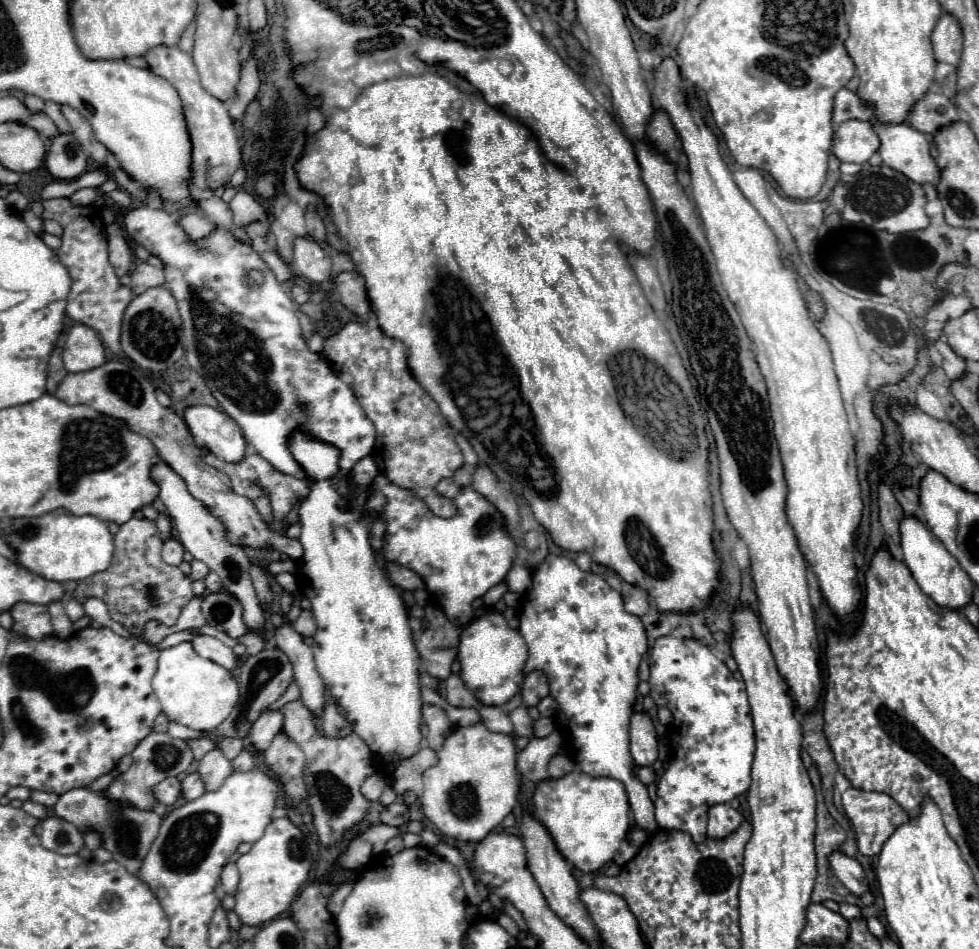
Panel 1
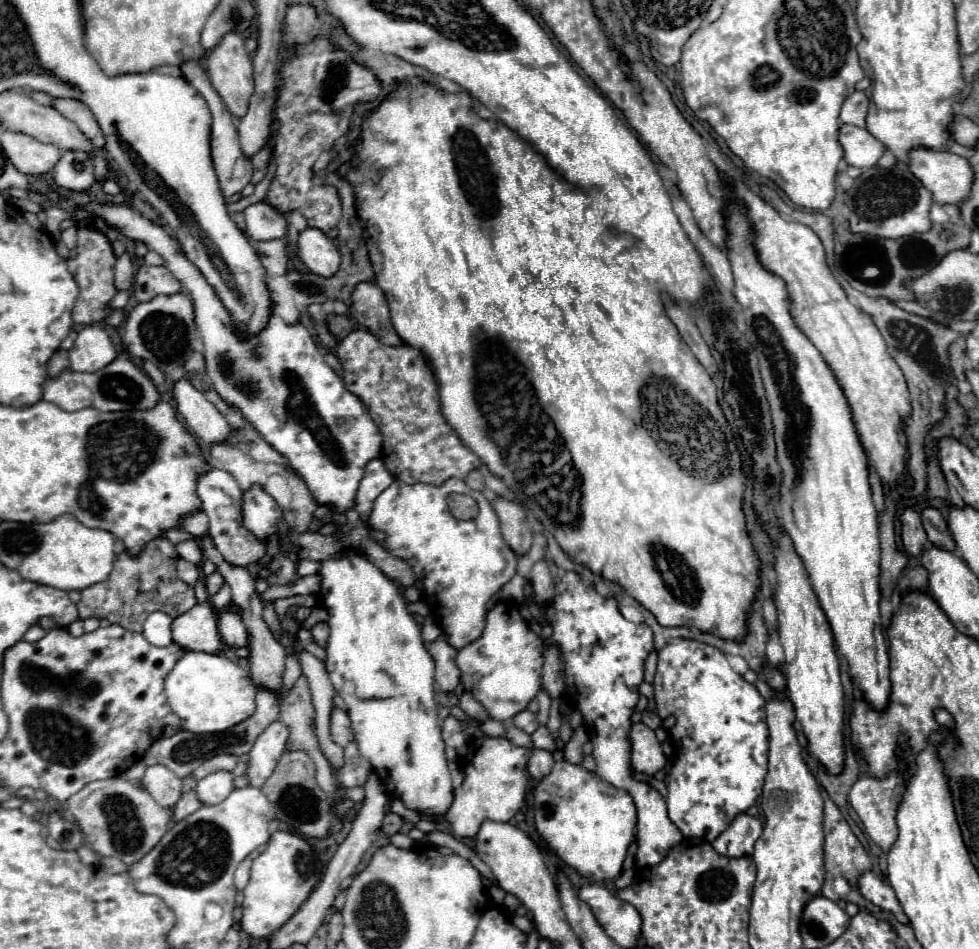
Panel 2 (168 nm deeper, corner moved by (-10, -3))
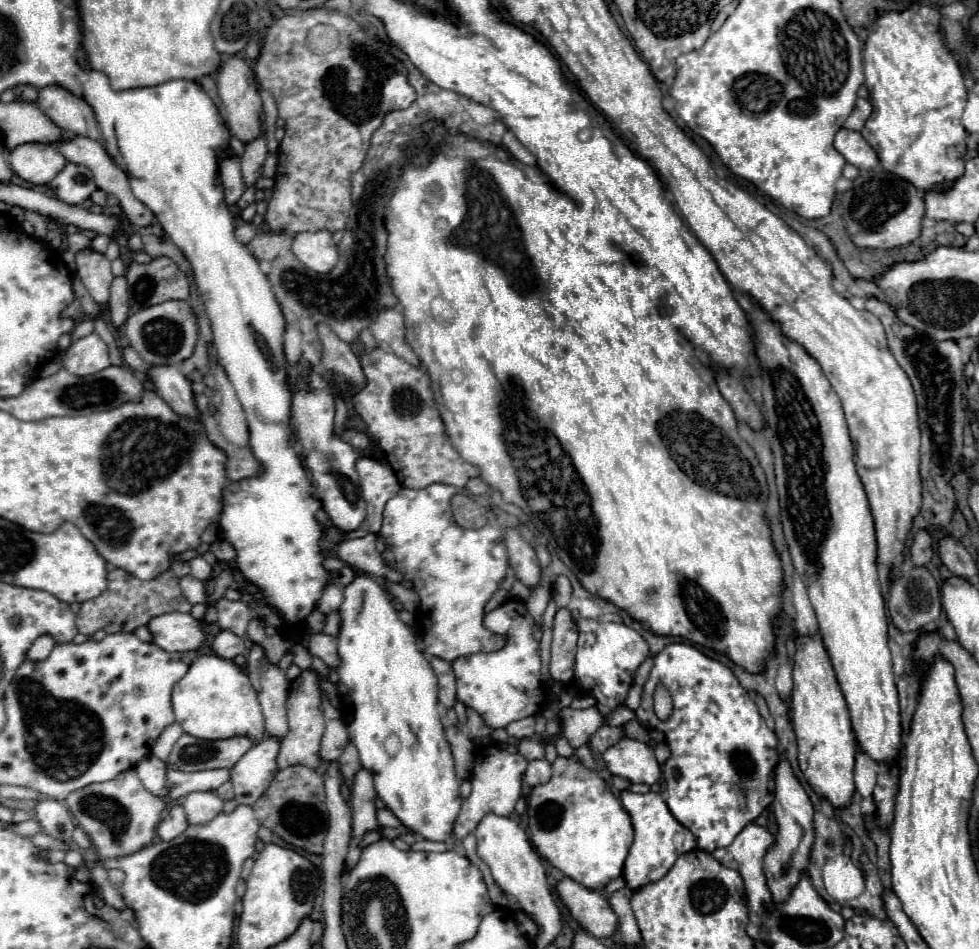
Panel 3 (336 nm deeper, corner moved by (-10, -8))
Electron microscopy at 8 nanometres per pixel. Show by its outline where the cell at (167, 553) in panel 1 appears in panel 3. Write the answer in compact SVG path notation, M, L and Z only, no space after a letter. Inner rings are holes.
M191 575L181 577L181 589L183 589L183 595L187 597L187 601L189 601L191 605L195 605L195 603L205 603L205 599L207 599L205 583L199 581L199 579L195 579L195 577L191 577Z

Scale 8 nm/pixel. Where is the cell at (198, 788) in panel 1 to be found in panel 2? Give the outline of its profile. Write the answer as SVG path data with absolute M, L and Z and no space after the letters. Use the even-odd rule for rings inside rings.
M195 790L183 794L183 798L173 808L173 820L177 822L179 818L185 818L187 814L193 814L199 806L201 806L201 800L197 798L197 792Z

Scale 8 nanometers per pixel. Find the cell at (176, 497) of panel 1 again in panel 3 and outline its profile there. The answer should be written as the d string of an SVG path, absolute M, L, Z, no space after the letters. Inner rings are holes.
M253 645L247 657L247 675L259 695L267 735L283 739L287 735L285 701L289 693L289 679L277 665L267 661L261 645Z

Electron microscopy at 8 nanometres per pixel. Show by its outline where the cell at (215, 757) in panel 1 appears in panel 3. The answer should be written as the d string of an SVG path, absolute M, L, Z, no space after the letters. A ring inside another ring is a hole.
M197 791L185 797L183 809L187 813L189 825L205 825L221 813L223 801L213 791Z

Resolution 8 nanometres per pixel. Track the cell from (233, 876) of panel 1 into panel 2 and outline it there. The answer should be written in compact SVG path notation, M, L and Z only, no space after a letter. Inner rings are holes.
M245 858L239 864L237 872L235 872L235 888L237 890L243 890L247 886L247 882L249 882L249 870L251 870L251 858Z

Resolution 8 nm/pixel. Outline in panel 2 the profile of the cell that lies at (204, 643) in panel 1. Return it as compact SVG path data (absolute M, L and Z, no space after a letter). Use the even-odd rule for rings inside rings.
M209 602L195 604L187 614L173 620L173 642L195 652L221 654L223 642L217 630L217 616Z

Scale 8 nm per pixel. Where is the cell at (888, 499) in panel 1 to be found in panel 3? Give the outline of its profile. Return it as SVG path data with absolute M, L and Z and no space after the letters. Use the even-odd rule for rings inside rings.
M919 531L911 545L911 563L915 567L925 567L933 557L933 539L927 531Z

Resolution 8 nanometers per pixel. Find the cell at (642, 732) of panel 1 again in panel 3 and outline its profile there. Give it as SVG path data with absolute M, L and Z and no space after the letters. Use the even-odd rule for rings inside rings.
M623 737L617 745L609 747L603 753L603 761L613 775L625 777L631 783L653 785L661 777L661 769L653 755L653 749L647 743L627 737Z

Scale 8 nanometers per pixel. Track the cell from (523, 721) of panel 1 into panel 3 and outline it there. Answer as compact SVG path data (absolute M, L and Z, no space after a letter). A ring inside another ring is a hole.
M525 717L525 719L519 719L519 721L513 721L505 727L507 735L515 737L515 739L525 739L525 737L531 737L535 733L535 717Z

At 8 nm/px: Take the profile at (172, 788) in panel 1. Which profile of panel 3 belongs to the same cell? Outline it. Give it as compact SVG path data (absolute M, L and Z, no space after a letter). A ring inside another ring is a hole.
M155 755L143 757L135 765L135 771L137 771L141 783L145 785L145 789L149 789L153 795L159 795L159 797L165 797L167 795L167 789L165 789L167 765L161 759L157 759Z

